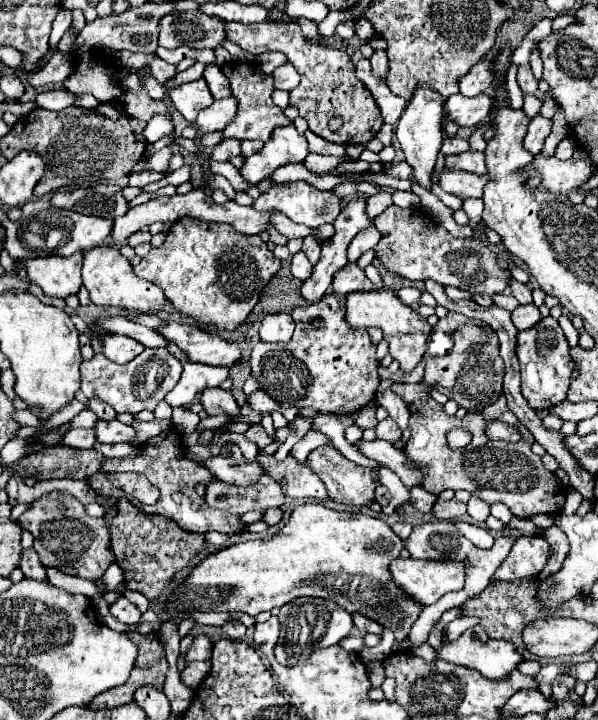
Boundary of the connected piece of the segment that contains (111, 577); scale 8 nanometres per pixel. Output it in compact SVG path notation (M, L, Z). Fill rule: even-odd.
M112 564L112 566L104 572L104 576L100 578L100 582L102 582L107 591L114 590L118 584L122 584L122 570L120 570L116 564Z

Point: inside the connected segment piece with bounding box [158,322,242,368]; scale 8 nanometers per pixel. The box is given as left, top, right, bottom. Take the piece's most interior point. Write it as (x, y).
(203, 347)

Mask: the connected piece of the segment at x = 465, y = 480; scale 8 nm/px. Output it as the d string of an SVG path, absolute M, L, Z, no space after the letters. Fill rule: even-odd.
M392 384L392 390L406 402L410 402L410 430L412 436L404 448L406 456L418 466L428 466L428 476L424 480L424 488L432 494L440 494L446 488L452 490L468 490L470 494L482 498L484 502L502 502L506 504L514 516L532 518L536 514L556 514L564 508L564 500L568 488L564 488L550 470L544 468L540 456L536 456L530 448L534 444L534 436L520 423L515 416L515 427L522 433L522 440L516 444L510 442L492 442L484 434L484 426L488 420L512 420L512 412L506 406L504 394L476 414L466 414L462 420L456 416L448 416L444 408L434 400L426 398L426 384ZM462 426L472 432L472 442L464 450L450 450L446 446L448 430Z

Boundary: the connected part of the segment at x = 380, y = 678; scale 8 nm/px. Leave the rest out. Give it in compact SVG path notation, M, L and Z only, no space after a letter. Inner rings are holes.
M374 662L369 668L370 682L373 688L381 686L385 678L384 667L382 662Z

